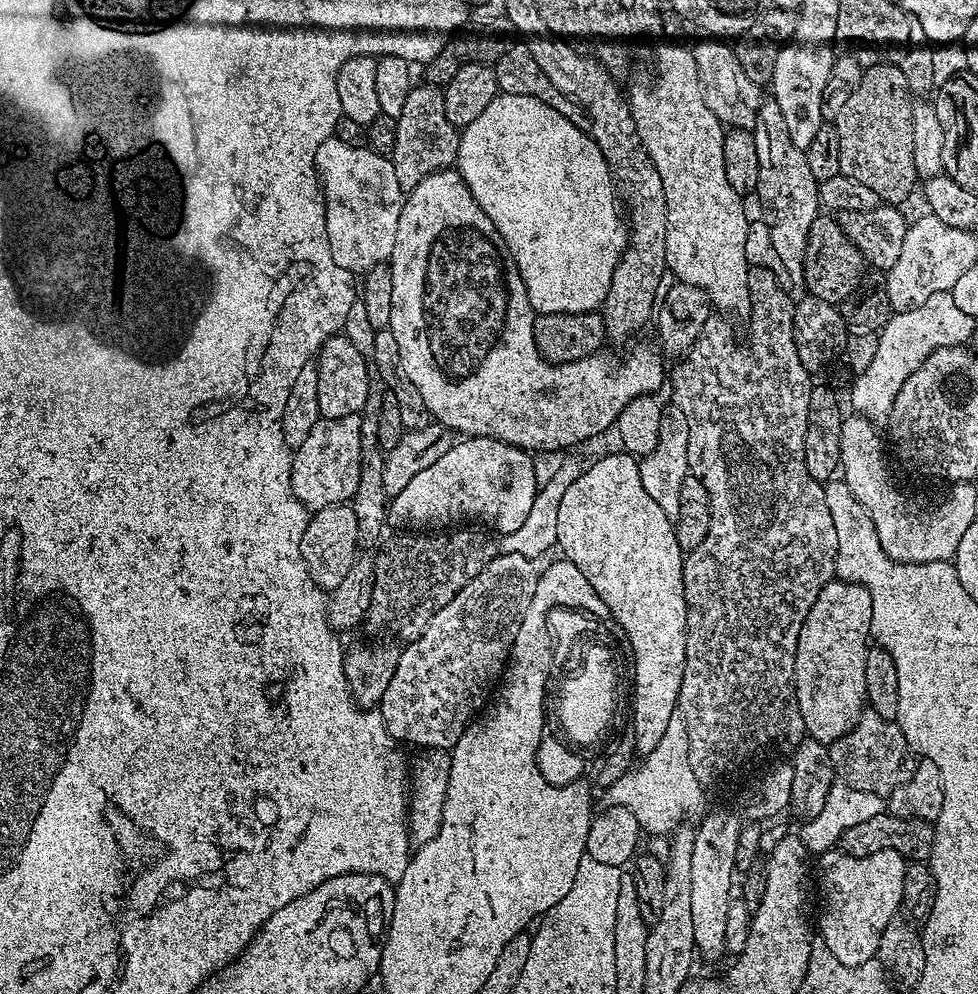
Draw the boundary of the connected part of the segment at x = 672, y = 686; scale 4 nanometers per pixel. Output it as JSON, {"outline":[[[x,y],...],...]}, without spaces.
{"outline":[[[615,450],[609,456],[604,456],[601,460],[596,460],[592,465],[585,467],[580,476],[574,482],[570,482],[570,490],[566,490],[566,495],[562,497],[562,503],[558,505],[558,538],[556,539],[559,551],[563,559],[570,561],[578,570],[582,570],[586,582],[594,586],[598,598],[606,602],[610,614],[622,626],[622,630],[628,639],[628,647],[634,665],[634,716],[636,712],[636,748],[640,754],[647,754],[658,746],[658,740],[666,731],[668,721],[677,715],[678,712],[678,695],[682,686],[682,674],[686,666],[686,598],[684,597],[684,558],[686,553],[678,546],[676,537],[676,525],[673,517],[662,514],[662,506],[646,494],[646,486],[642,486],[642,474],[637,457],[623,451]]]}

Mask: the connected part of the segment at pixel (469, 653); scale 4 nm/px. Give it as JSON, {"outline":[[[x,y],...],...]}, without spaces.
{"outline":[[[506,552],[493,556],[473,580],[468,580],[466,586],[462,586],[462,590],[458,590],[458,594],[454,594],[454,598],[446,602],[434,618],[430,618],[422,635],[401,651],[390,686],[378,705],[386,730],[390,730],[392,737],[401,745],[417,744],[420,750],[451,750],[477,713],[485,707],[504,675],[518,638],[518,626],[522,626],[522,618],[526,618],[530,598],[534,598],[534,586],[538,586],[538,568],[532,564],[535,563],[522,554]]]}

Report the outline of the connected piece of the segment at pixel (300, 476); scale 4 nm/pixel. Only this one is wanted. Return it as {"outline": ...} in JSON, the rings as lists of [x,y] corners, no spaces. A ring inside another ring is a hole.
{"outline":[[[347,416],[346,418],[321,418],[310,430],[303,443],[295,448],[292,454],[292,473],[290,486],[294,498],[302,502],[305,508],[315,510],[346,504],[351,501],[353,494],[358,490],[358,478],[362,474],[362,419],[360,416]]]}

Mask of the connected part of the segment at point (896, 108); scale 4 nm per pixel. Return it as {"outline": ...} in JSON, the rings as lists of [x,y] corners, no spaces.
{"outline":[[[873,64],[876,64],[873,68],[859,73],[852,85],[852,93],[846,102],[842,102],[842,110],[834,114],[840,147],[840,171],[858,178],[878,194],[880,201],[900,206],[918,188],[911,133],[914,89],[897,64]]]}

